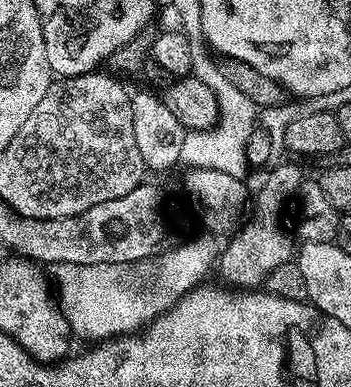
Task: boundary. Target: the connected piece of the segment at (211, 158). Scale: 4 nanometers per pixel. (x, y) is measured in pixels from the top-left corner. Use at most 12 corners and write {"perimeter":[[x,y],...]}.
{"perimeter":[[208,51],[191,75],[211,86],[221,116],[186,131],[180,163],[244,177],[259,109],[223,78]]}

